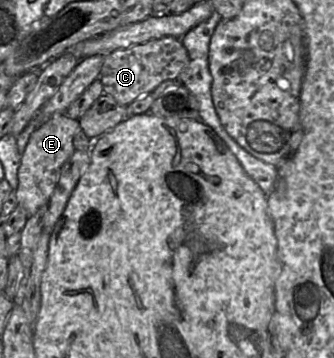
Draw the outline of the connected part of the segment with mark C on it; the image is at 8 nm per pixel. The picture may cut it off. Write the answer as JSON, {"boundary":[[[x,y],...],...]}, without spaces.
{"boundary":[[[167,36],[117,49],[105,55],[98,79],[102,84],[103,93],[127,106],[138,97],[151,93],[163,81],[178,78],[187,63],[187,51],[180,38]]]}

